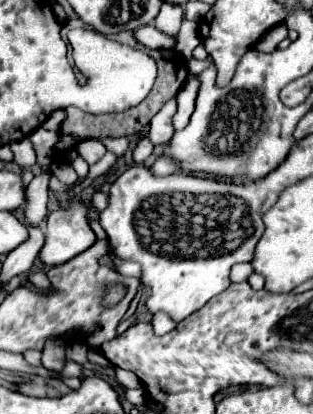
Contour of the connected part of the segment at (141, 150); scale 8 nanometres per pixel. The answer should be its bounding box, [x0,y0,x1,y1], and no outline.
[133,138,153,164]

